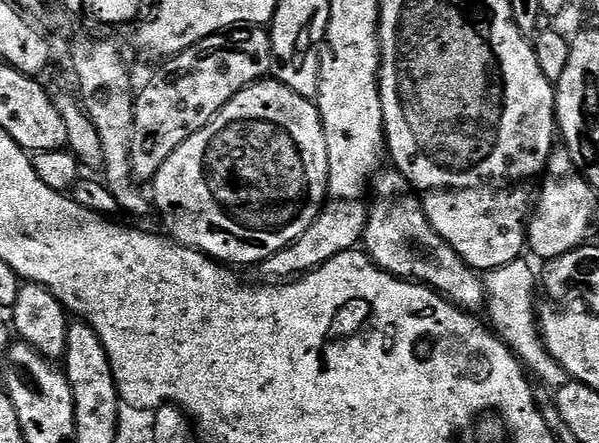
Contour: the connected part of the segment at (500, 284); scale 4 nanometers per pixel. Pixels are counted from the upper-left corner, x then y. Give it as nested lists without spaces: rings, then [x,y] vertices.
[[[527,258],[517,259],[514,262],[509,262],[506,266],[501,266],[500,269],[485,272],[483,274],[483,283],[485,285],[486,297],[486,314],[488,313],[489,322],[495,331],[495,334],[500,336],[507,347],[518,356],[519,362],[533,375],[533,373],[552,391],[557,391],[569,382],[569,375],[563,369],[558,361],[546,351],[546,347],[542,344],[540,332],[537,324],[536,302],[534,303],[534,287],[535,291],[538,285],[538,277],[536,271],[533,271],[531,265],[527,262]]]

